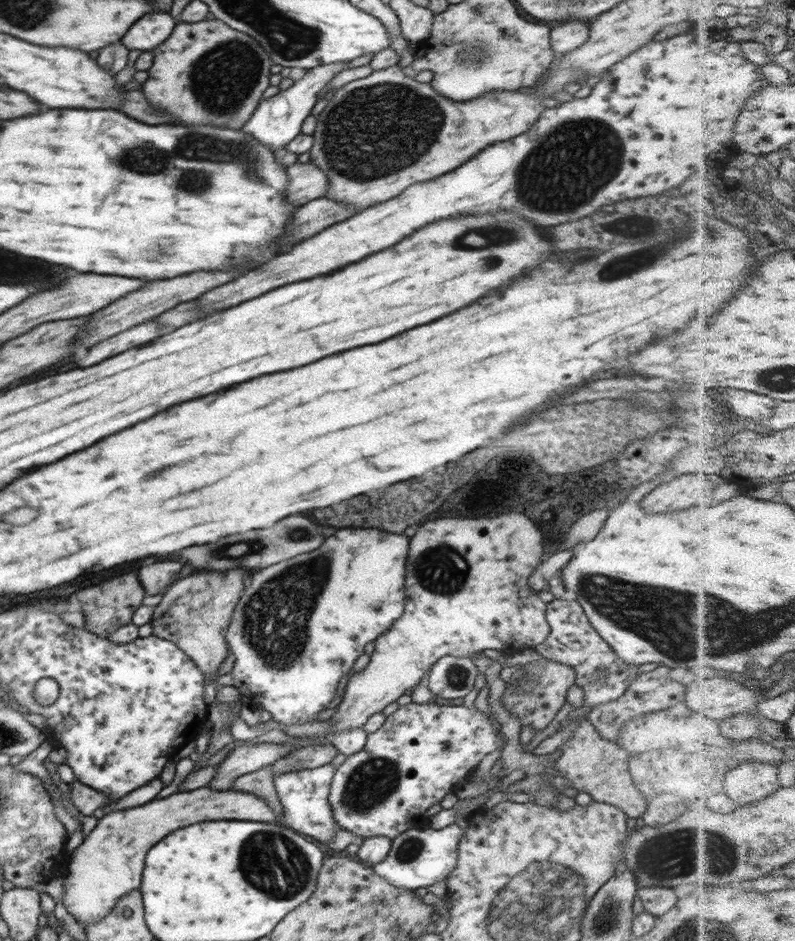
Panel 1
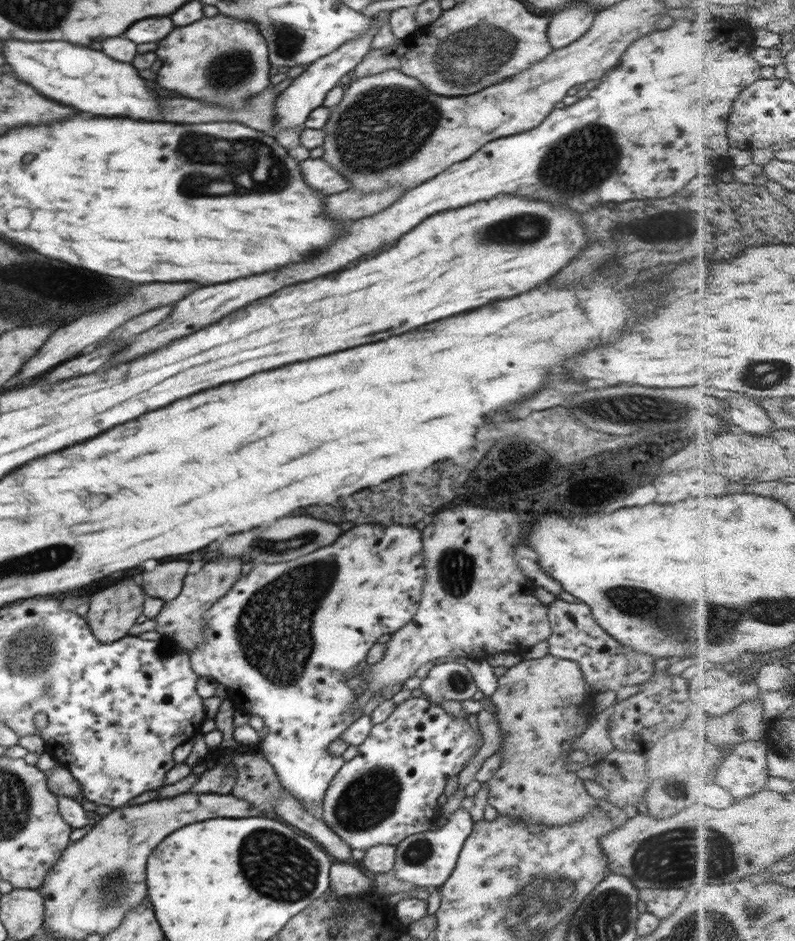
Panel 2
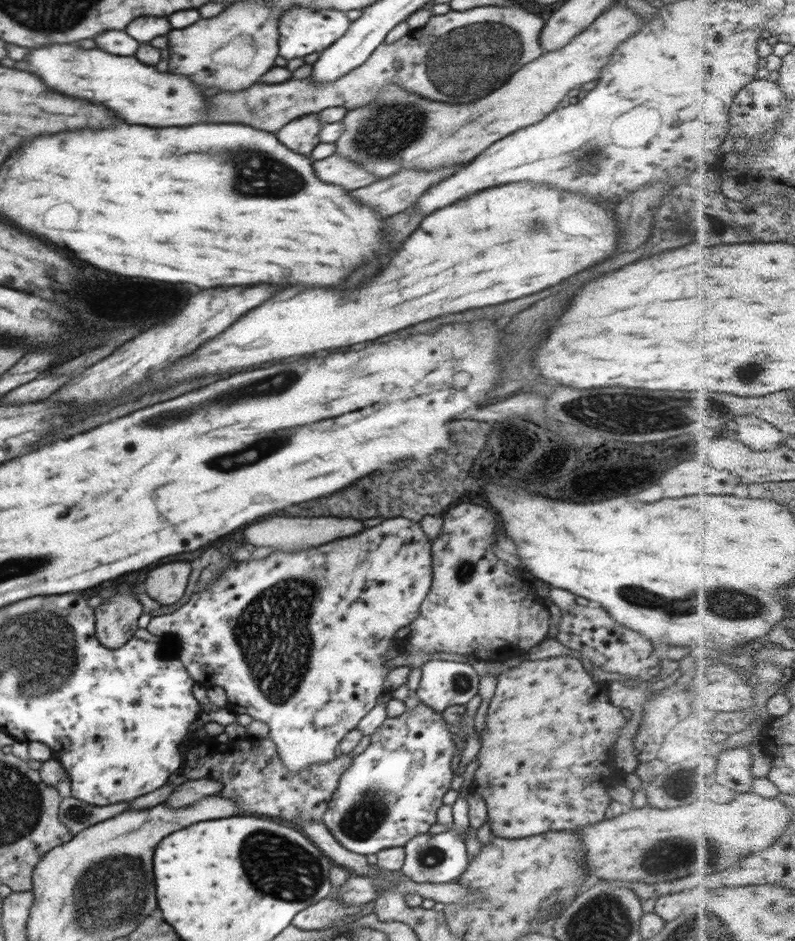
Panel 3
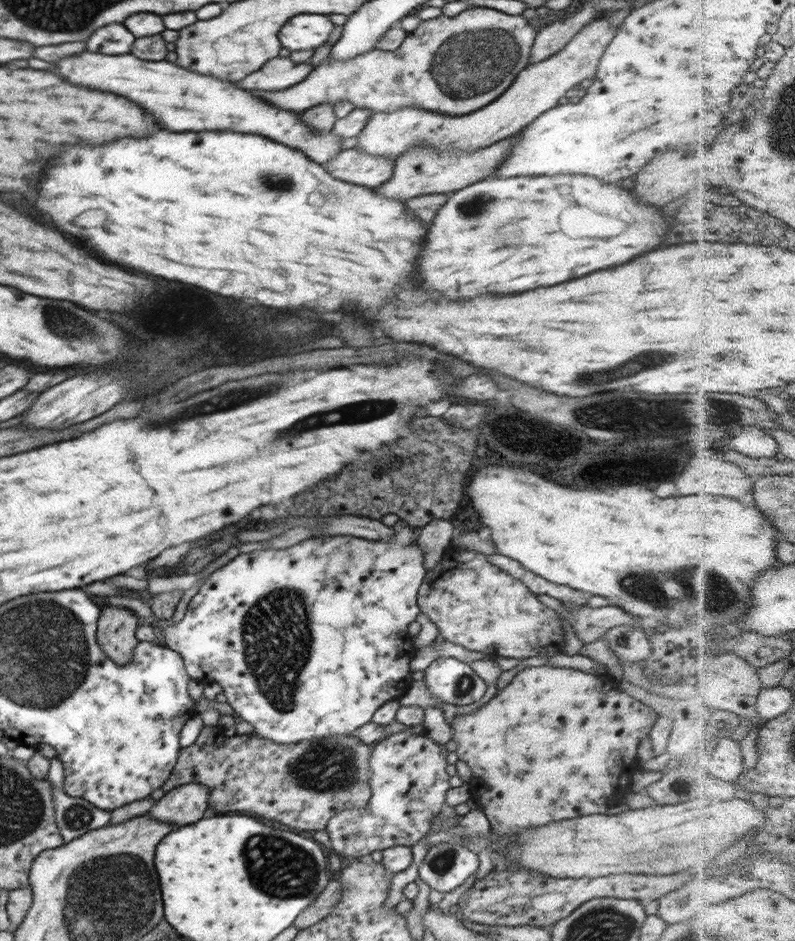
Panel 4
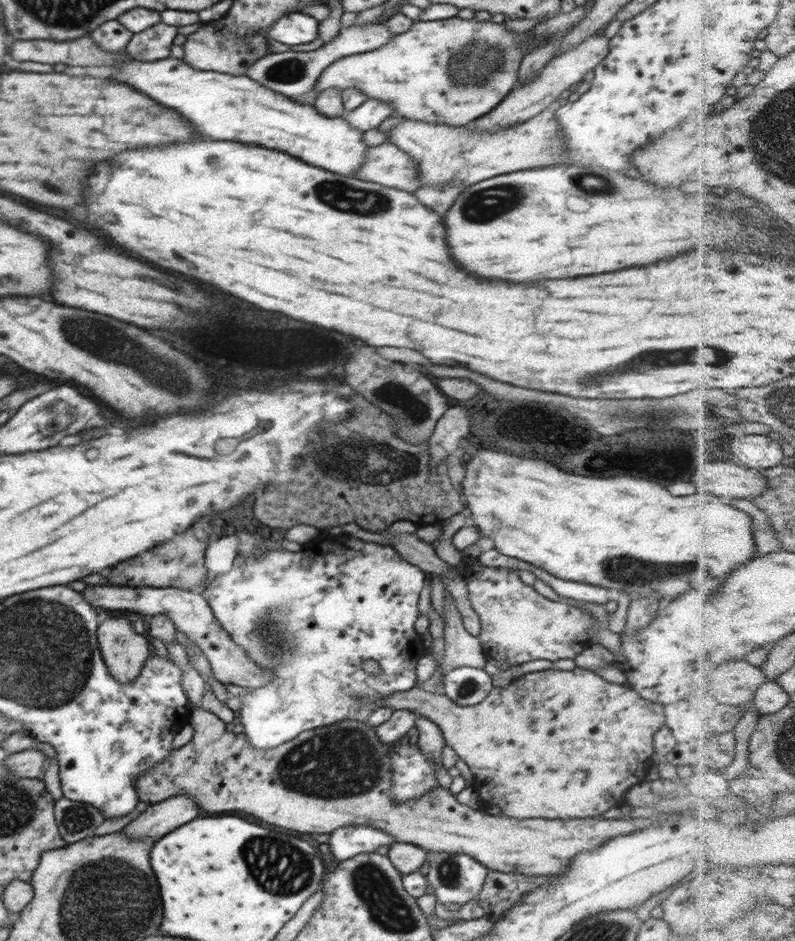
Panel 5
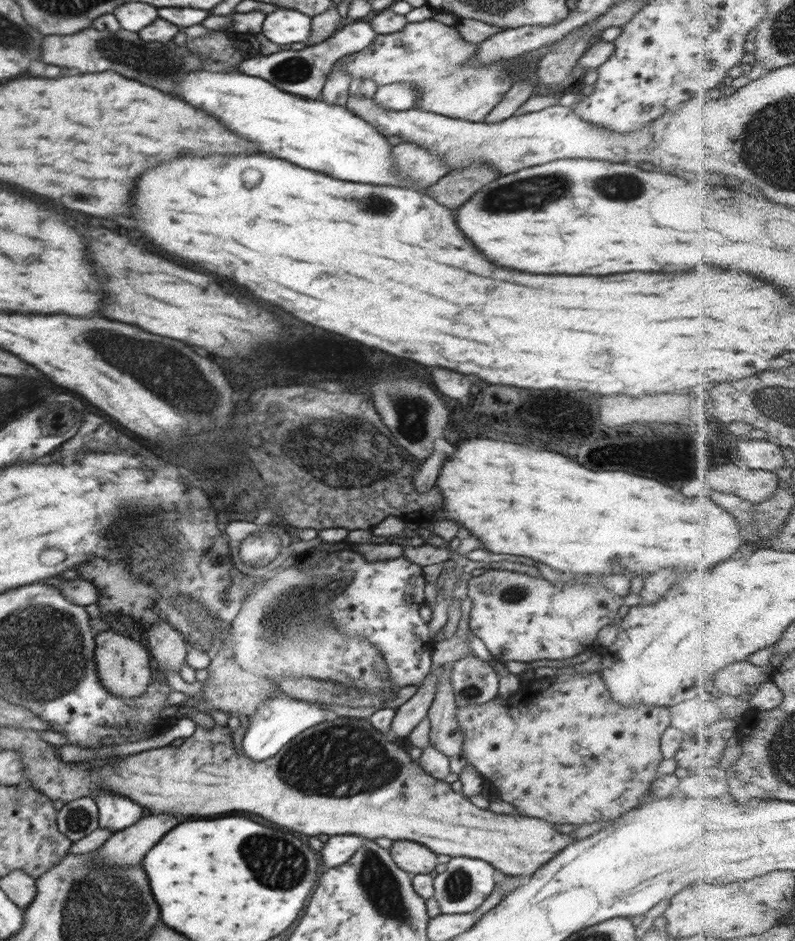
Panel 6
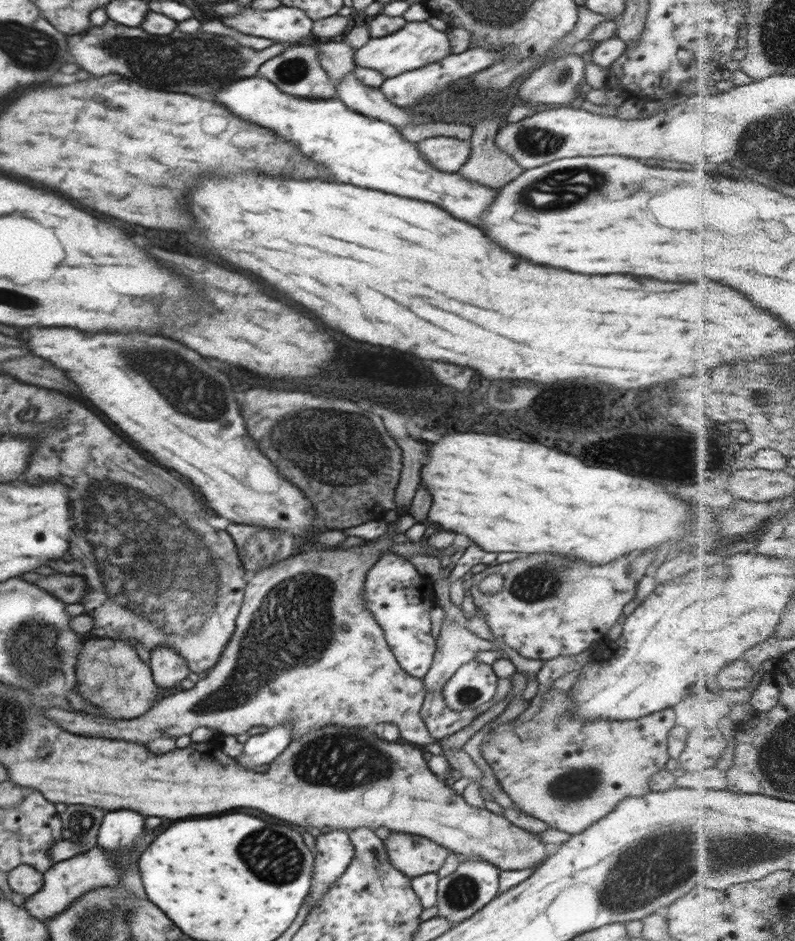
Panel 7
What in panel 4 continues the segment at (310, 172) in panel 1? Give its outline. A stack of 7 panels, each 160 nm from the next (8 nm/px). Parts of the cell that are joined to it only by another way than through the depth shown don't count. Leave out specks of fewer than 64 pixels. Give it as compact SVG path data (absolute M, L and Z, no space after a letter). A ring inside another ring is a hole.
M352 148L334 155L324 167L338 180L374 189L391 178L394 165L395 162L386 156L374 156Z

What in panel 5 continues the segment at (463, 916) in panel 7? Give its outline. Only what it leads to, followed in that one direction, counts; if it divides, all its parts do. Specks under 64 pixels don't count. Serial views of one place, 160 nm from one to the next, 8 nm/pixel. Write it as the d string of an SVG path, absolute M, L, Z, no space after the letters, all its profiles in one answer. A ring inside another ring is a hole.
M447 852L434 854L428 860L427 882L432 886L440 905L457 909L479 896L488 868L471 858Z

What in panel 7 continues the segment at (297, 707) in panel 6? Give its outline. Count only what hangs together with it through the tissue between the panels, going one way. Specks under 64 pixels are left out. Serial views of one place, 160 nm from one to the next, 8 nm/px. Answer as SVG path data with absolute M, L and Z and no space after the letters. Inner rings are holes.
M292 724L268 728L266 733L254 734L244 744L244 750L235 759L245 770L270 764L292 741Z

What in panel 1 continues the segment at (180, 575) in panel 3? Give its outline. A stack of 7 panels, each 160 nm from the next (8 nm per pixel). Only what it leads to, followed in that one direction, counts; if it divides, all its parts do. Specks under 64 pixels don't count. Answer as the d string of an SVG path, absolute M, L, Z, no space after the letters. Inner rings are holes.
M156 562L150 566L140 568L138 578L146 594L166 594L166 591L175 583L174 578L179 578L180 573L185 573L186 568L178 562Z

